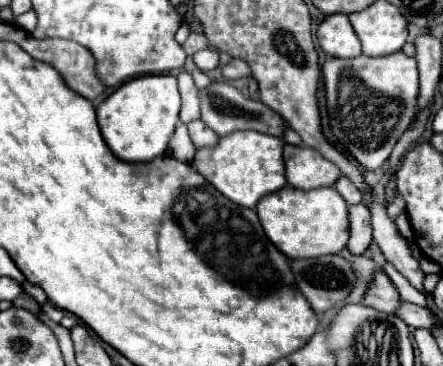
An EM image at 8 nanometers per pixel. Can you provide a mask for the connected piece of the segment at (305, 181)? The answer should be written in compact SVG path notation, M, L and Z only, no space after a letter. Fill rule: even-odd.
M289 145L283 147L285 159L285 175L287 183L295 189L317 189L317 187L331 187L339 177L341 171L335 163L325 159L319 151L305 145Z

